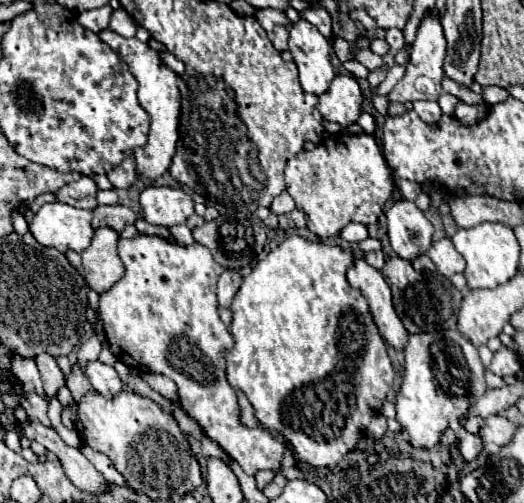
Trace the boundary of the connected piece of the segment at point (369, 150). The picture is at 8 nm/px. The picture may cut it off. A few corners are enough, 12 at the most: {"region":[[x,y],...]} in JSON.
{"region":[[372,135],[288,159],[286,191],[320,239],[378,223],[394,179]]}

